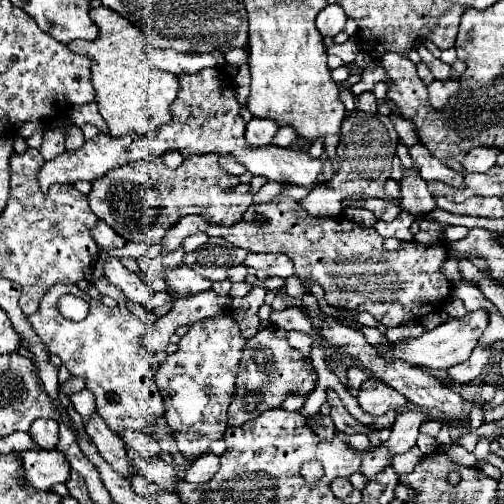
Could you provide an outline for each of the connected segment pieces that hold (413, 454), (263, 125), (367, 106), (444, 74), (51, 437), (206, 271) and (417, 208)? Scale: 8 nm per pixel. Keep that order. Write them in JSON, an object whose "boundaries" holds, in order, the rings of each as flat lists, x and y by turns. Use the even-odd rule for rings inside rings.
{"boundaries":[[[413,446,411,450,407,450,407,452,403,452,403,454,397,454,397,456,393,458,393,466,395,466,397,474,407,474,407,472,411,472,411,470,415,468,415,464,417,464,421,458,423,458,423,452,421,452,417,446]],[[251,118,251,122,247,124,245,130,245,140,251,146,263,146,263,144,271,144,273,136,277,134,279,124,271,122,271,120,261,120,261,118]],[[363,92,363,94,359,94,359,98,357,98,357,108,359,108,361,112,375,114,377,108,379,108,375,94,373,94,373,92]],[[423,44,417,46,417,52,421,60,427,64,427,68,433,72,435,80,459,80,459,76,465,72,465,62,457,60,455,64,445,64,439,58,435,58]],[[37,418,31,428,29,434,33,436,33,440,45,448,45,450,53,450,55,444,59,442,59,426,55,420,45,420,45,418]],[[209,238,195,252,185,254,183,262,185,266,199,272,203,278,211,278,211,282,215,282,225,280,227,272,233,266,243,264,247,256,249,256,247,250,239,250,237,246,231,246,231,242,223,238]],[[403,168,403,178,401,178,403,194,401,194,401,208,409,212,415,220,425,220,431,210,437,208,435,198,427,190,427,182,415,174,407,172]]]}

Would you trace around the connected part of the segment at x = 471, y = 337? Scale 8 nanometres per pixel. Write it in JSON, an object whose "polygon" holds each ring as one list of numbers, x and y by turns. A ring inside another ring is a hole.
{"polygon":[[447,320,445,324,437,326,435,330,425,332,419,338,403,338,403,340,391,342,389,346,379,346,377,350,387,360,403,360,403,362,409,362,413,366,427,368,427,370,447,370,459,362,465,362,471,356,483,330,485,330,483,326,481,328,465,328,463,320]]}

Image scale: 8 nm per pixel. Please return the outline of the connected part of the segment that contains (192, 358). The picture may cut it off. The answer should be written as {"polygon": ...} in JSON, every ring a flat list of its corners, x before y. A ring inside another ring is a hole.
{"polygon":[[229,312,201,320,181,338,179,350,159,366,157,386,165,396,165,420,173,432,179,452,187,462,207,454,213,440,223,438,227,408,235,396,235,374,245,338]]}

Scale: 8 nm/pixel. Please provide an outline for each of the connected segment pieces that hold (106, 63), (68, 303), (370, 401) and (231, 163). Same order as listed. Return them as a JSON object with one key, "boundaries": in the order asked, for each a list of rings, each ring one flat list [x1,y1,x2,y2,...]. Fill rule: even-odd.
{"boundaries":[[[105,6,93,8,91,10,91,20,101,30,99,38,93,40,93,42,89,42,89,40,73,40,67,46,73,52,79,52,79,54,83,54,83,56,87,56,91,60,93,86,97,90,97,106,99,106,99,112,101,112,101,116,105,118,105,122,109,126,111,136,113,138,119,138,123,134,139,134,139,136,143,136,143,134,159,128,161,124,169,122,171,120,169,106,179,94,179,80,177,80,175,74,159,70,159,68,155,68,151,64,151,60,147,60,145,48,149,46,149,42,147,42,145,34,139,28,135,28,131,22,127,22,127,18,115,14,111,8,105,8]],[[63,296,59,300,59,312,65,316,65,318,71,318,71,320,83,320,87,318,87,308,89,304,83,302,81,298,77,296]],[[369,378,367,382,363,382,357,400,361,410,371,416,383,416,385,412,397,410,407,404,407,398,403,398,397,390,391,390,385,382,377,378]],[[221,156,219,164,221,164,223,172,227,172,227,174,233,174,233,176,241,176,241,174,245,172,245,166,243,166,239,160,231,158,231,156]]]}

